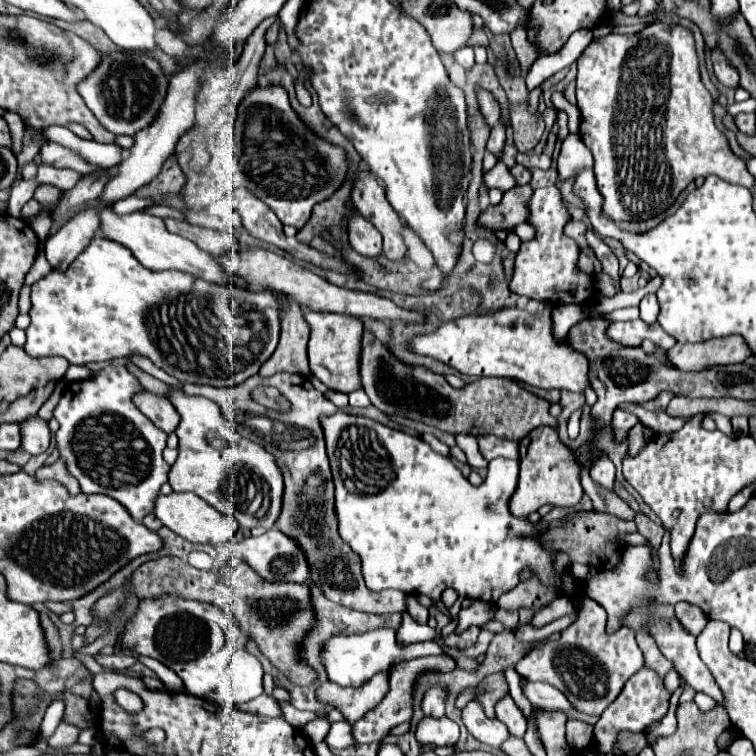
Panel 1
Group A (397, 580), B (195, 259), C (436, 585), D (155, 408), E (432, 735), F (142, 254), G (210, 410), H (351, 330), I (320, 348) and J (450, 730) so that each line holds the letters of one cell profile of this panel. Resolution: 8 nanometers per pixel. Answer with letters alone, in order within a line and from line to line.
A C
B F
D
E J
G
H I

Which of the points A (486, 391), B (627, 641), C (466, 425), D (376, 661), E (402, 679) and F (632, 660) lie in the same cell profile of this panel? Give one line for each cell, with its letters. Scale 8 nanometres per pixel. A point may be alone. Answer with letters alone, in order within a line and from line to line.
A C
B F
D
E

